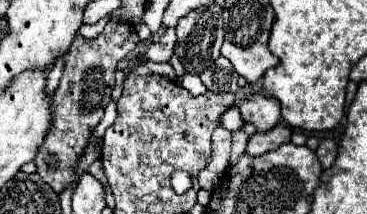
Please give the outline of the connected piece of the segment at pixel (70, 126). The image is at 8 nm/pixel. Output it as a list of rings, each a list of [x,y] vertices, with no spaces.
[[[109,21],[95,39],[85,39],[85,37],[77,35],[75,43],[71,45],[61,83],[53,95],[55,121],[53,121],[49,135],[45,137],[45,143],[39,147],[39,153],[35,157],[37,173],[57,193],[61,193],[75,179],[73,169],[75,169],[77,157],[83,151],[83,147],[87,145],[91,131],[101,121],[105,105],[111,101],[111,91],[115,87],[117,63],[125,55],[129,55],[135,49],[135,45],[139,43],[135,27],[129,25],[129,31],[127,31],[125,25],[127,23]]]

